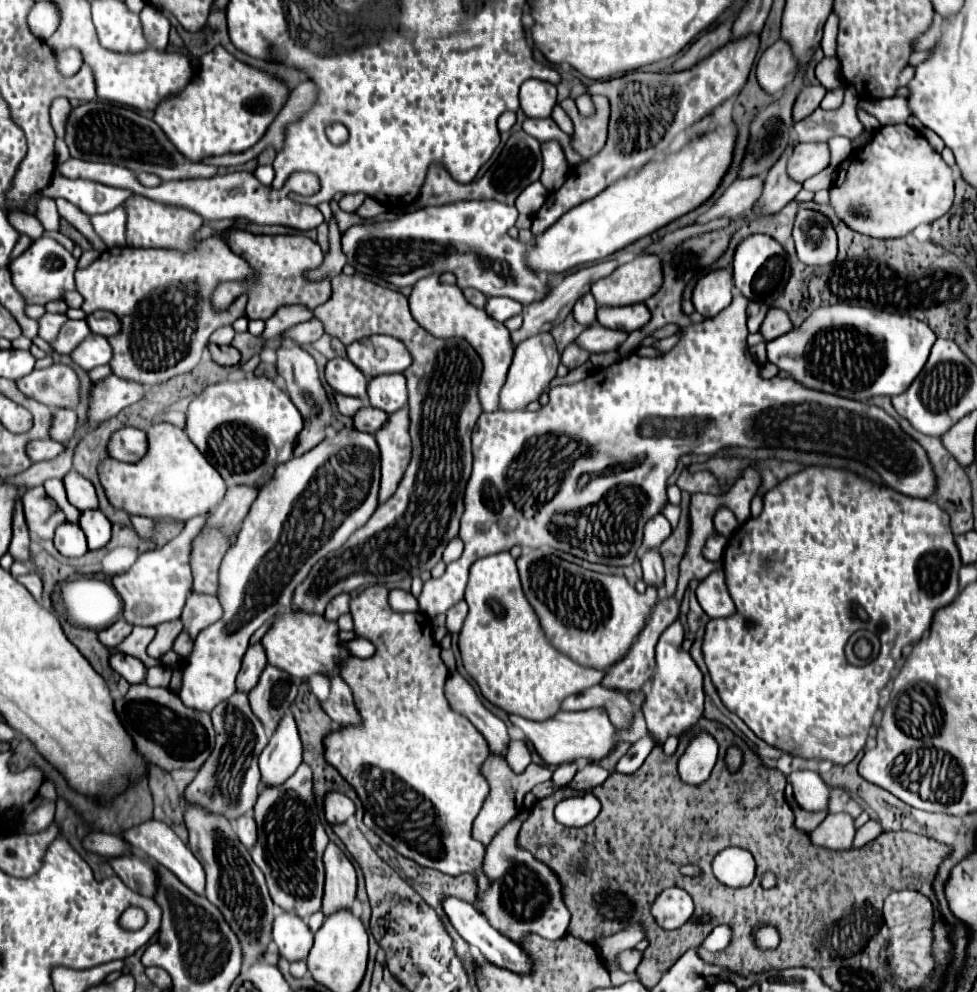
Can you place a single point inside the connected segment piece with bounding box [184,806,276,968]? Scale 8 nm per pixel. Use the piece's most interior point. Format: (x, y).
(234, 883)

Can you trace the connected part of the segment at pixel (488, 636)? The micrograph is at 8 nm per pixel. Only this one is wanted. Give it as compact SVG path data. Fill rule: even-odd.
M510 552L480 558L470 566L466 602L470 612L458 640L464 668L476 680L482 696L504 712L542 722L560 710L564 698L602 680L604 672L582 668L546 640L522 592Z

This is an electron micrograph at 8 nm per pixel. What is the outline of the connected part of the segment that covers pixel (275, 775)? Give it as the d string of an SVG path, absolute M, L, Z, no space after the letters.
M286 714L278 724L274 736L262 750L258 764L262 774L262 788L284 784L302 764L302 742L296 722L290 714Z

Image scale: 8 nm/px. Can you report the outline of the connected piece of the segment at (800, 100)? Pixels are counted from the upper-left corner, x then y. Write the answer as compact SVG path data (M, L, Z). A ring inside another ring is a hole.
M806 86L806 88L802 88L796 102L794 102L794 110L792 110L794 122L810 116L820 106L824 94L826 94L824 86Z

